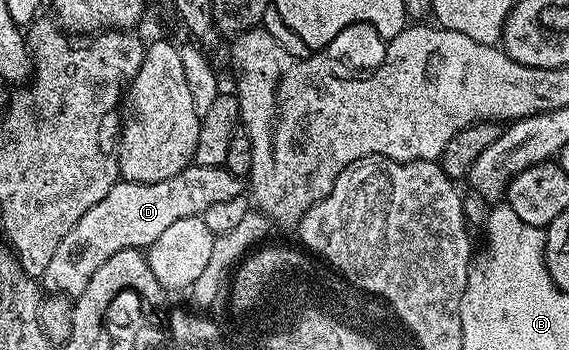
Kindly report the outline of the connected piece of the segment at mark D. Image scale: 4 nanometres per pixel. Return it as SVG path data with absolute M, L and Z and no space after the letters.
M192 163L184 171L172 175L172 179L160 179L160 183L140 183L139 181L119 180L92 207L80 215L80 223L64 235L60 247L52 254L52 260L43 271L40 281L54 295L65 295L71 299L79 297L88 287L88 279L100 268L104 259L112 259L116 251L149 247L160 238L165 230L178 219L201 215L212 203L223 199L243 196L243 178L232 175L226 168L200 166Z

